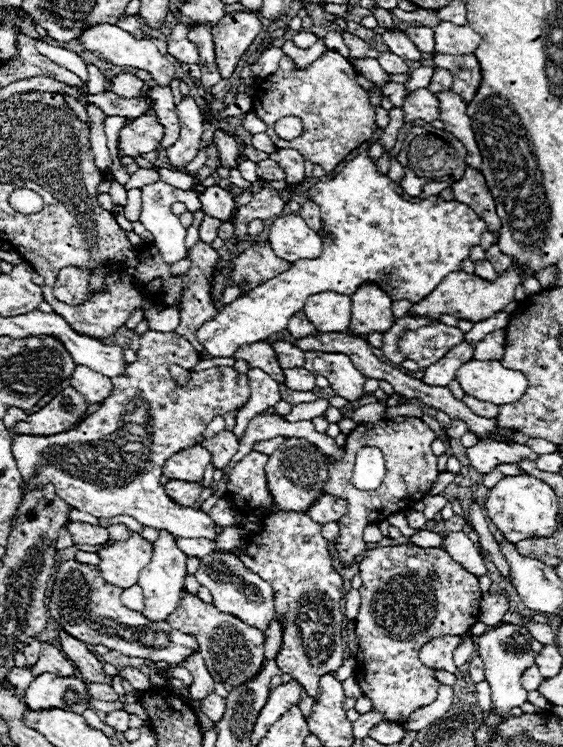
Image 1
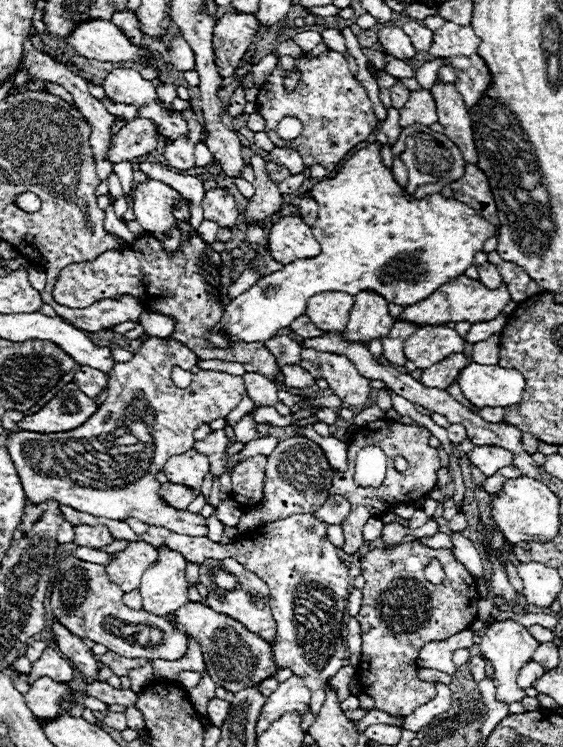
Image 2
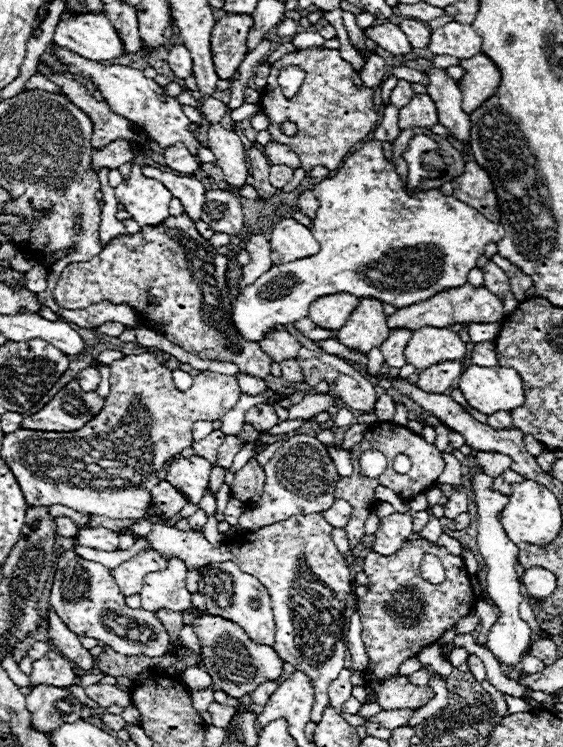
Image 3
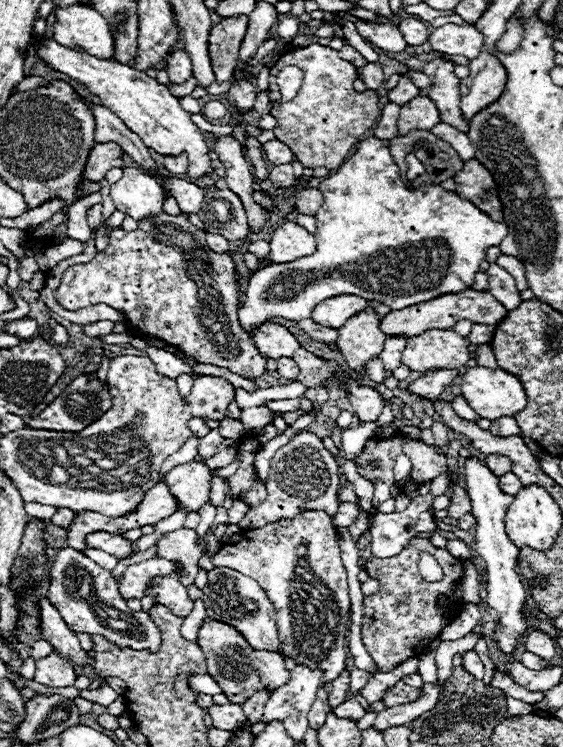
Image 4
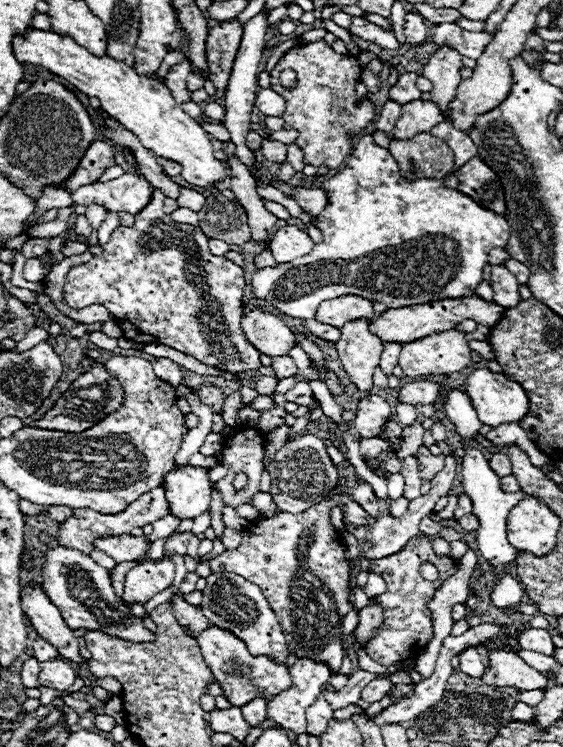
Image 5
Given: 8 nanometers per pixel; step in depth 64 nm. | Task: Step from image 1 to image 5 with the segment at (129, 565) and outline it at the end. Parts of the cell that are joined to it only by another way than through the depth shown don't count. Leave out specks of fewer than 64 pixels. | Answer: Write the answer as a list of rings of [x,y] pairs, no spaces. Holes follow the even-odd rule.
[[[170,558],[136,564],[128,576],[122,600],[126,602],[148,602],[154,594],[166,590],[174,580],[174,562]]]

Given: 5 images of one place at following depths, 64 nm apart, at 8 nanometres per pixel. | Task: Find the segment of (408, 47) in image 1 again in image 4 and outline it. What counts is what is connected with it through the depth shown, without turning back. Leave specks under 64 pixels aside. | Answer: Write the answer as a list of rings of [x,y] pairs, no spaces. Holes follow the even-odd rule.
[[[356,22],[356,30],[374,46],[382,48],[384,52],[402,52],[408,42],[404,40],[402,32],[394,24],[372,24],[372,22]]]

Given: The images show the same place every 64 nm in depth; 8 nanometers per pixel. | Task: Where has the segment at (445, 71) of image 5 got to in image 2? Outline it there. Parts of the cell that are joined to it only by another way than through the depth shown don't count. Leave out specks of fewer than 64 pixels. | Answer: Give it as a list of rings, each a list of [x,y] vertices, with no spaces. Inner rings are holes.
[[[436,82],[430,88],[430,92],[436,100],[438,122],[444,126],[444,134],[452,138],[454,144],[460,146],[466,162],[476,164],[478,152],[472,136],[472,120],[460,92],[454,88],[454,84],[442,84],[442,82]]]

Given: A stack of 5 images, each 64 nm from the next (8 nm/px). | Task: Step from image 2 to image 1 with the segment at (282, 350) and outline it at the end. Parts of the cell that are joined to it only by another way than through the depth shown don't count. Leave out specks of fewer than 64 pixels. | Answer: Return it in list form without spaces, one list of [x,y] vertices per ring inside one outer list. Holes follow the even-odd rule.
[[[276,342],[272,344],[274,352],[276,352],[276,358],[280,362],[280,366],[286,370],[286,368],[302,368],[304,366],[304,352],[298,350],[296,346],[292,346],[290,342]]]

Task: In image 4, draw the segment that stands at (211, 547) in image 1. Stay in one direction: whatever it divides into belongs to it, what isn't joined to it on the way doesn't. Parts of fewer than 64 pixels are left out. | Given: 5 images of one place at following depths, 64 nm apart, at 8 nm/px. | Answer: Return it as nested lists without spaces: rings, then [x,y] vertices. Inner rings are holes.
[[[324,510],[302,512],[294,518],[270,522],[262,528],[244,530],[240,542],[222,546],[212,554],[214,566],[228,566],[254,578],[268,594],[276,610],[280,652],[296,664],[324,672],[316,702],[308,712],[310,728],[318,730],[332,710],[326,684],[346,668],[346,630],[350,622],[348,576],[340,560],[336,528]],[[180,528],[174,532],[166,532],[156,542],[156,548],[158,548],[158,556],[168,558],[168,560],[178,560],[184,564],[184,576],[182,576],[184,586],[194,582],[194,578],[200,570],[198,560],[206,554],[204,552],[206,544],[198,536],[196,530]]]

